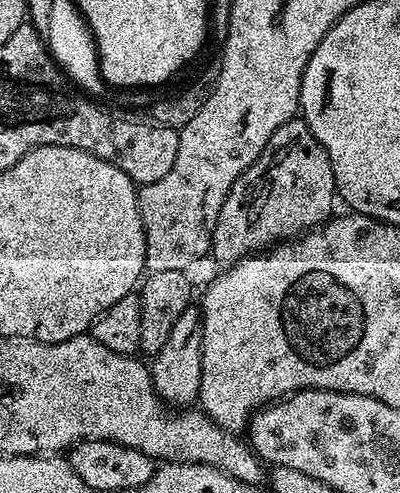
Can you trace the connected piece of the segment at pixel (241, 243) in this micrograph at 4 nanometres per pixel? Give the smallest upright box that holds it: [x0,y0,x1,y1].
[210,118,336,266]

